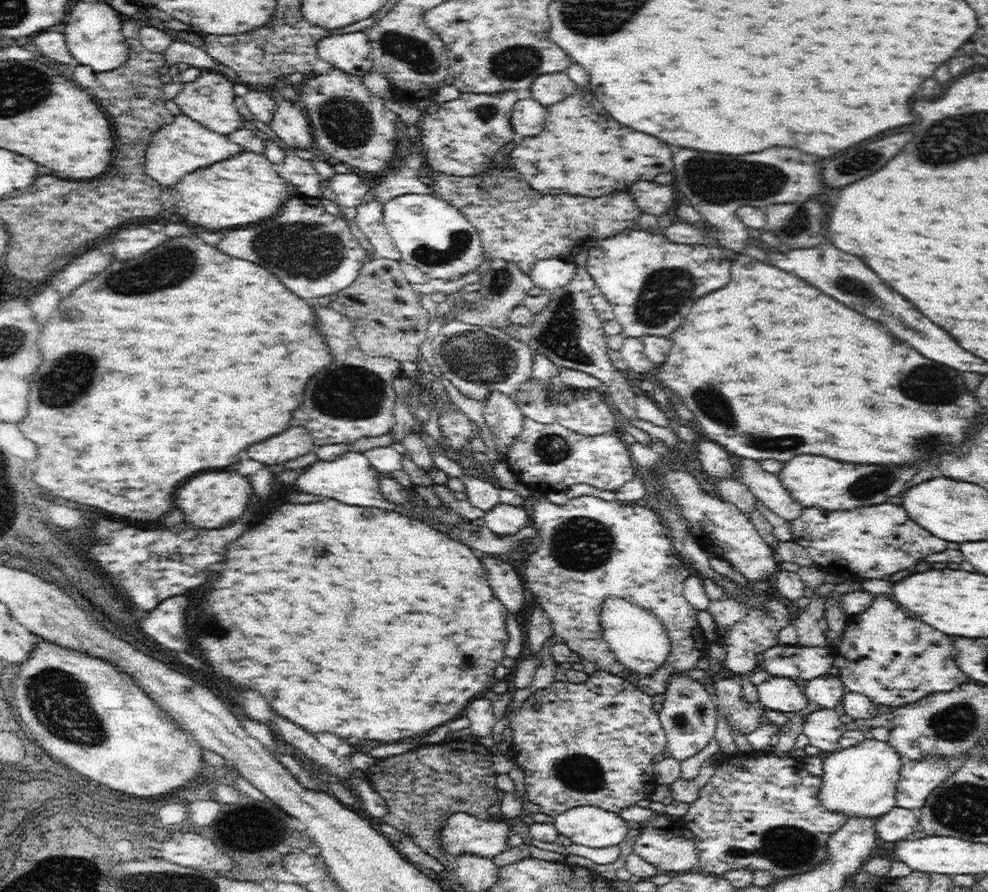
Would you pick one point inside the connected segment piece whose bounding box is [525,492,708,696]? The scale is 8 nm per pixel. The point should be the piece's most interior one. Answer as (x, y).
(590, 549)

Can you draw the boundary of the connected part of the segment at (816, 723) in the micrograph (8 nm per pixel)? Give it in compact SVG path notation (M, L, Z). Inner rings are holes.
M834 708L812 711L803 722L802 733L808 737L809 744L821 751L836 751L841 736L847 731L846 724L840 718L840 713Z

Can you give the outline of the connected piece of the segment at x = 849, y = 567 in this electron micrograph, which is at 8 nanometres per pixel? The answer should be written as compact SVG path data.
M883 502L872 506L860 506L852 511L824 511L820 508L804 508L798 518L790 521L792 541L806 548L813 562L826 573L845 580L896 578L896 572L914 566L920 558L942 552L948 542L936 538L920 524L916 524L902 504Z

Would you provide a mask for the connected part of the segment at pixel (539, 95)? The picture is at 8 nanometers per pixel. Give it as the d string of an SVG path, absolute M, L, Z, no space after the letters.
M567 71L541 74L530 88L532 96L541 106L550 107L576 92L576 83L568 77Z

